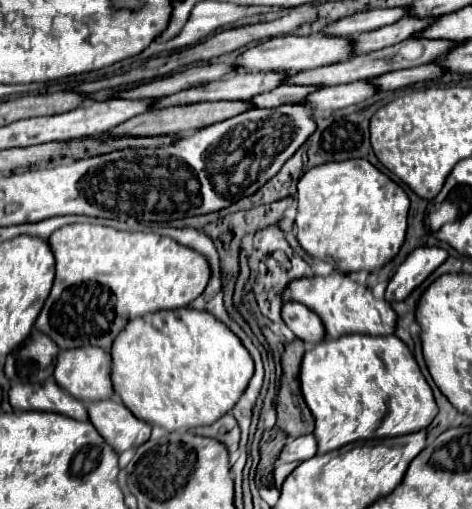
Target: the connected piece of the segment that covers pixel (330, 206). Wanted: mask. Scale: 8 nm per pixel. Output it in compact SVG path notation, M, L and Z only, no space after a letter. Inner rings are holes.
M347 159L309 169L297 185L297 241L307 255L327 261L335 271L349 275L373 271L387 265L401 249L407 231L409 197L407 193L365 159Z

